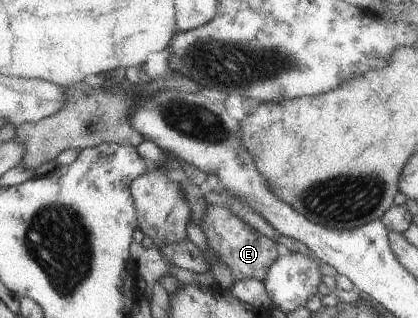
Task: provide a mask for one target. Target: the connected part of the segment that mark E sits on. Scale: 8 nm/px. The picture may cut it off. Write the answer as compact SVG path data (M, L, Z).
M209 204L200 226L207 238L210 253L231 269L235 280L255 277L263 282L268 269L279 257L277 243L257 232L225 206Z

